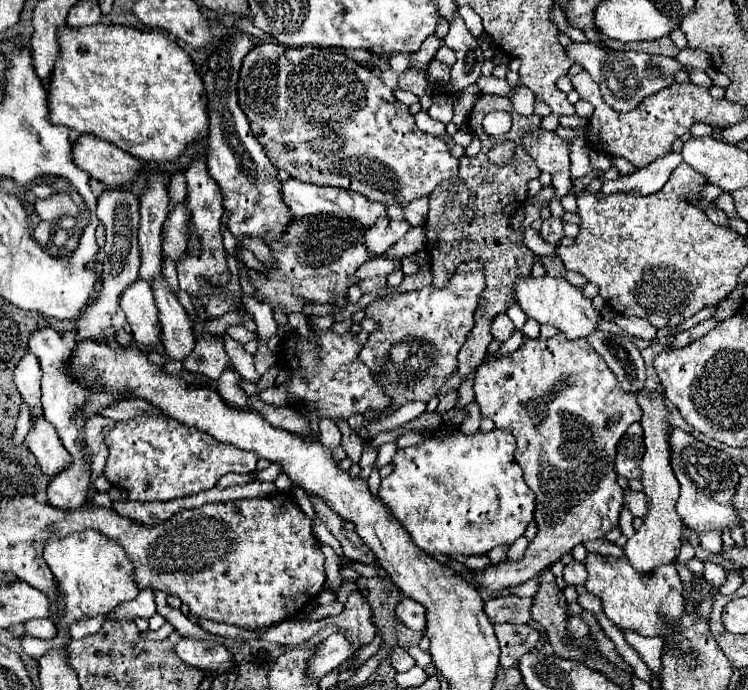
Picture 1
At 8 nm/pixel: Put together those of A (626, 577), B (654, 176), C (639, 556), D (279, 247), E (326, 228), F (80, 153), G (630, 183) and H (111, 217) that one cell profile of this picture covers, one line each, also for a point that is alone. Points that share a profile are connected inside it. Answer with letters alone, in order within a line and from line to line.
A
B G
C
D E
F
H

